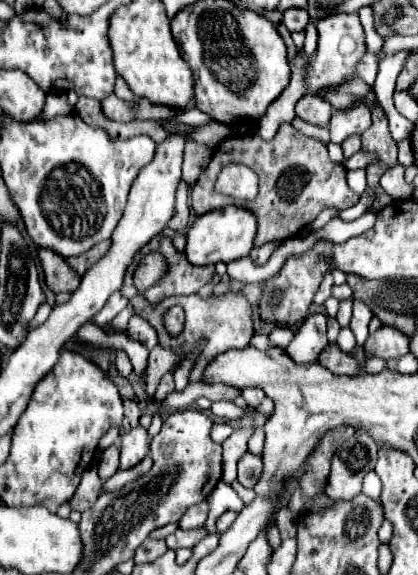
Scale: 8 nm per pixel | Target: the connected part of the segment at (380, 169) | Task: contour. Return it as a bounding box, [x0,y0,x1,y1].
[361,102,397,212]

